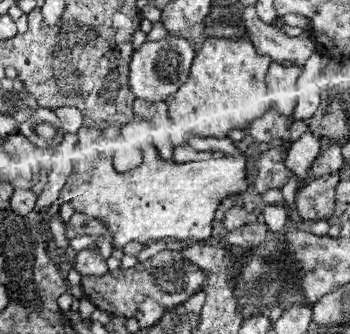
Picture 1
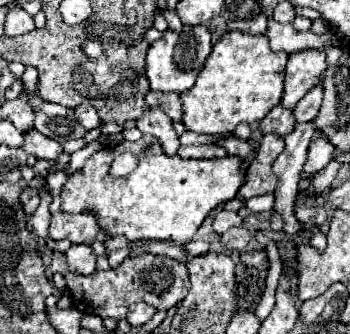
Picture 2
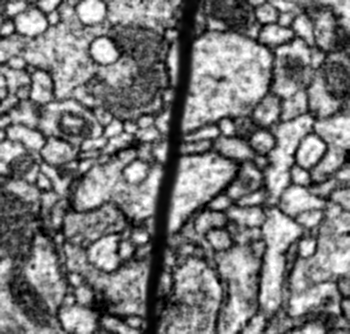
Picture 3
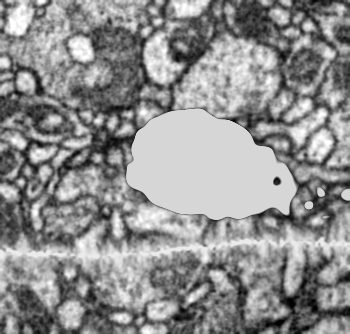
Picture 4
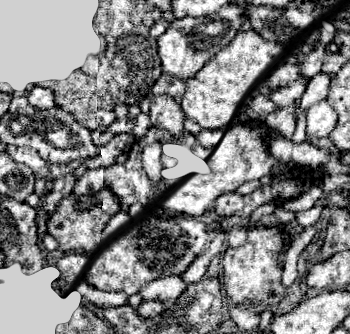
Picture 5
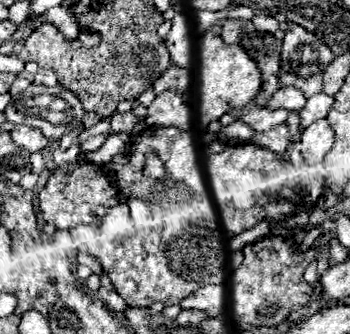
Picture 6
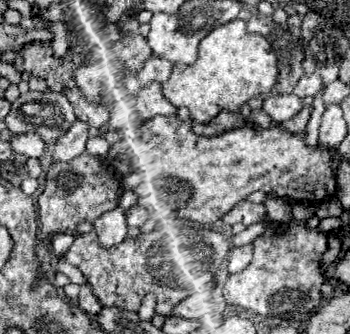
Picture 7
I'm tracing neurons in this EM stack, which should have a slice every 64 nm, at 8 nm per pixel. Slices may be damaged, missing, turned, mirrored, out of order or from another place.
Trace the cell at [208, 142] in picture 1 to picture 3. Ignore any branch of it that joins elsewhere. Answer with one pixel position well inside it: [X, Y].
[235, 148]

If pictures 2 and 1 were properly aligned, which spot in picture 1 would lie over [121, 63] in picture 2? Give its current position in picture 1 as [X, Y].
[105, 67]

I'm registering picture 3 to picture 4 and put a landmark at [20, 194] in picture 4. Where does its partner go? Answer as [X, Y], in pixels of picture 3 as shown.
[42, 195]

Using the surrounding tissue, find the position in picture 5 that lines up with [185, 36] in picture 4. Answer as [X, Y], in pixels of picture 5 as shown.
[203, 37]

